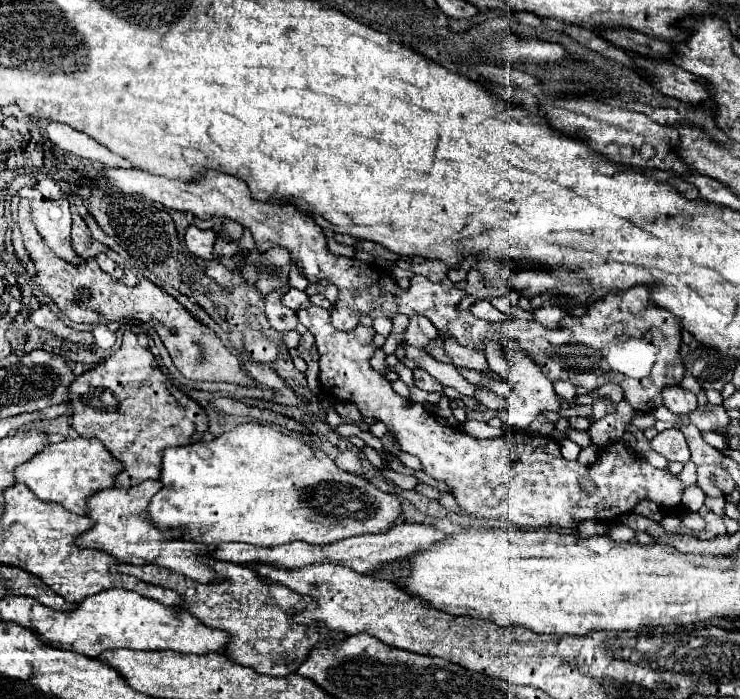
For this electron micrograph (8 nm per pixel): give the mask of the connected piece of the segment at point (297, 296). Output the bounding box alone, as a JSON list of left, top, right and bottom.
[282,287,312,311]

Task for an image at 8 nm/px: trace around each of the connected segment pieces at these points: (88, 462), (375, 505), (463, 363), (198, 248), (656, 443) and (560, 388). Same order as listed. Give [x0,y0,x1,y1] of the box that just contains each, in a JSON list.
[[14,437,122,515],[148,423,400,547],[440,335,488,371],[186,227,216,259],[652,427,690,463],[554,379,578,401]]

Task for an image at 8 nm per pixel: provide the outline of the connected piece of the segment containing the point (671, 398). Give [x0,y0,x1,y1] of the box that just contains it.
[662,385,696,415]

